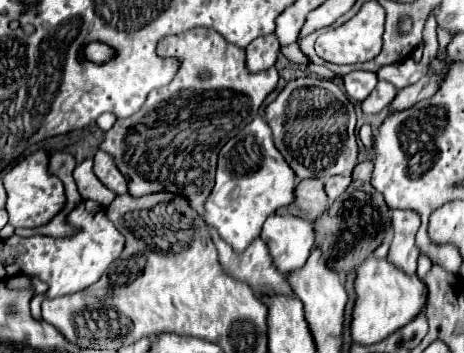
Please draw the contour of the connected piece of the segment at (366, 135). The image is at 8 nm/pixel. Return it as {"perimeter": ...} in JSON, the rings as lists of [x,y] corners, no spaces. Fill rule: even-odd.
{"perimeter":[[[369,124],[363,125],[359,131],[359,137],[364,144],[368,154],[372,156],[372,159],[374,159],[375,155],[372,150],[372,144],[374,142],[372,127]]]}

